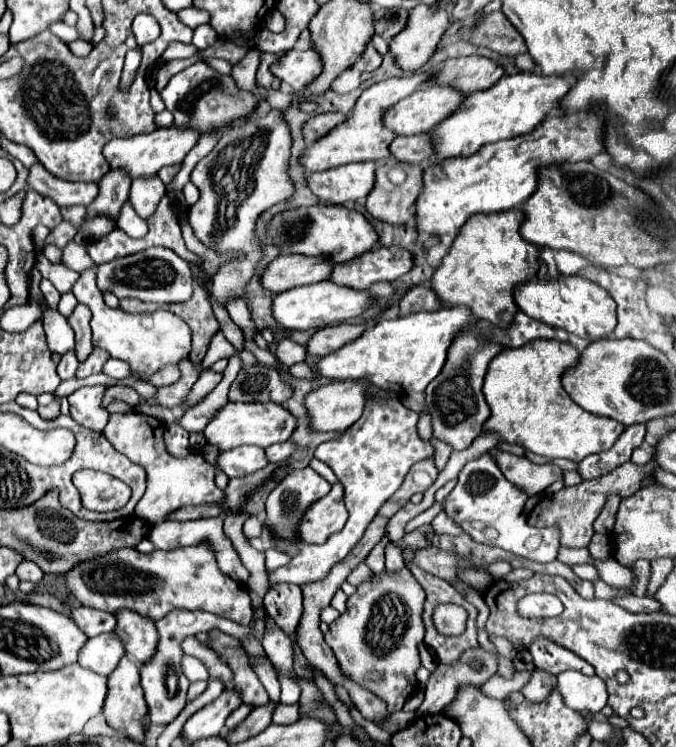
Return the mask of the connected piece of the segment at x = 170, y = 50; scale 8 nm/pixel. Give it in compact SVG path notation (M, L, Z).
M181 42L171 43L163 52L161 58L163 61L170 61L173 59L189 58L197 54L197 48L193 44L184 44Z

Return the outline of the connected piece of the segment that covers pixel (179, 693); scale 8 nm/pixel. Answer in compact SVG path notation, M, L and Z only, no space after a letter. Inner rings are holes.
M173 609L169 615L155 621L155 627L161 635L161 647L157 647L157 659L153 659L153 663L149 663L149 667L141 667L141 687L145 691L145 701L149 707L151 723L165 727L173 719L177 719L177 715L187 705L189 681L185 679L185 675L181 675L181 665L179 665L181 655L183 655L181 641L187 635L197 635L199 631L209 631L213 627L217 627L223 633L229 633L233 637L239 637L239 639L245 639L249 631L247 631L247 627L241 627L229 619L219 617L219 615L213 615L207 611L187 611L187 609Z

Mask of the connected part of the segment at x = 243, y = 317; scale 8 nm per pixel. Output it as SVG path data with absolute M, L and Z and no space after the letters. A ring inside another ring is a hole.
M231 299L227 303L227 311L229 311L229 317L233 319L233 323L243 331L243 339L253 341L253 337L257 333L257 327L251 319L251 313L249 313L245 301L243 299Z

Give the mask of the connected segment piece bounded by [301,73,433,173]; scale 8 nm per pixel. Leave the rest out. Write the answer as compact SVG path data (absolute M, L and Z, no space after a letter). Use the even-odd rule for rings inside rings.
M413 73L409 77L393 77L381 83L375 83L373 87L369 87L357 101L351 119L347 119L345 123L337 125L337 129L333 129L329 135L325 135L323 139L319 139L315 145L307 147L301 163L311 171L327 171L333 167L341 167L347 163L359 163L359 161L379 161L379 159L389 159L391 151L389 145L391 141L397 137L391 129L387 129L383 125L383 115L385 111L405 97L409 97L413 91L417 91L423 83L427 83L433 75L431 73Z

